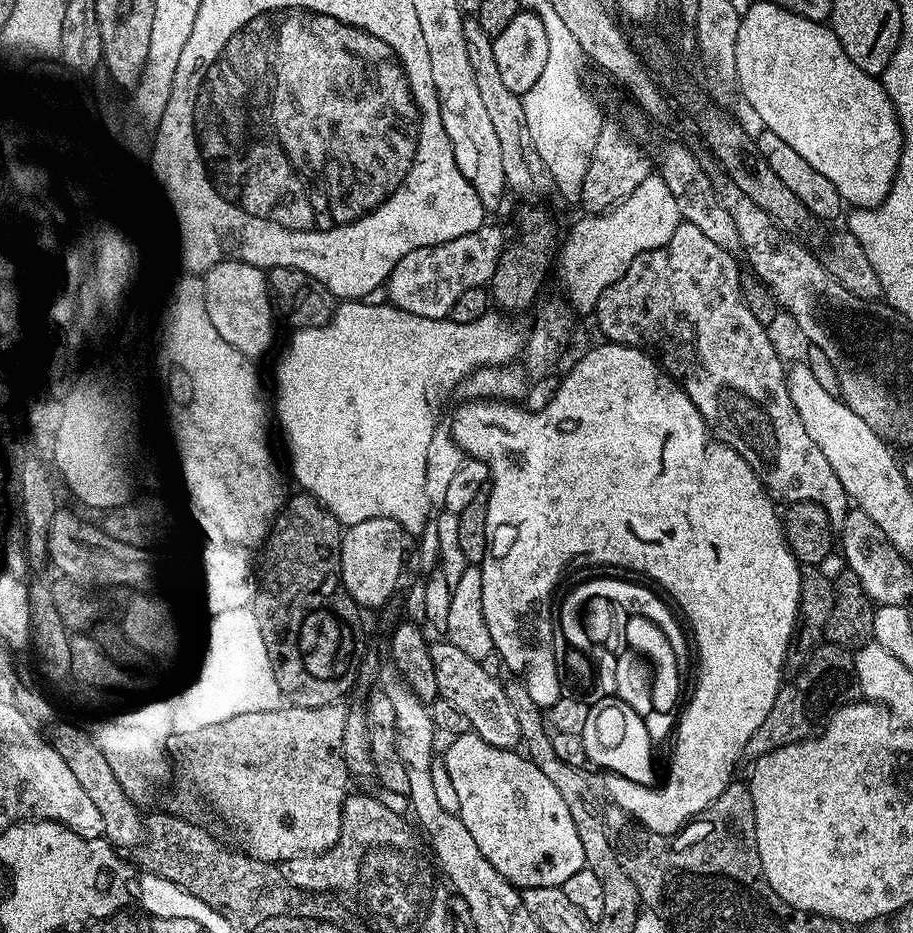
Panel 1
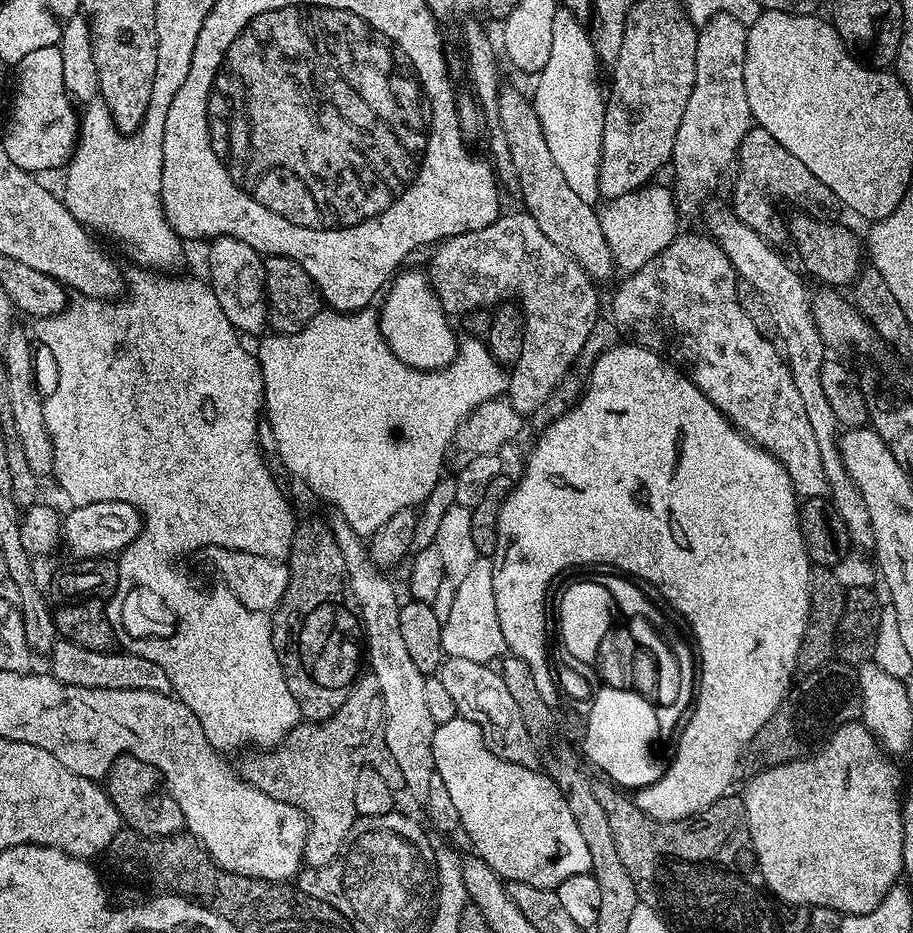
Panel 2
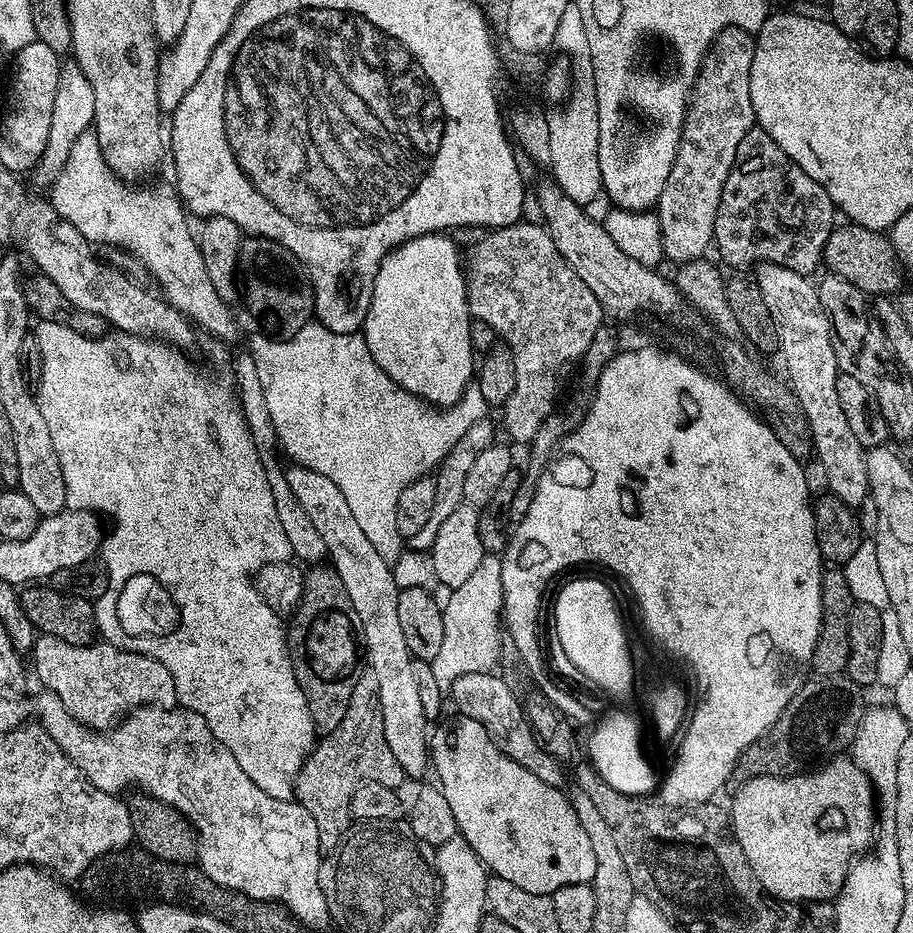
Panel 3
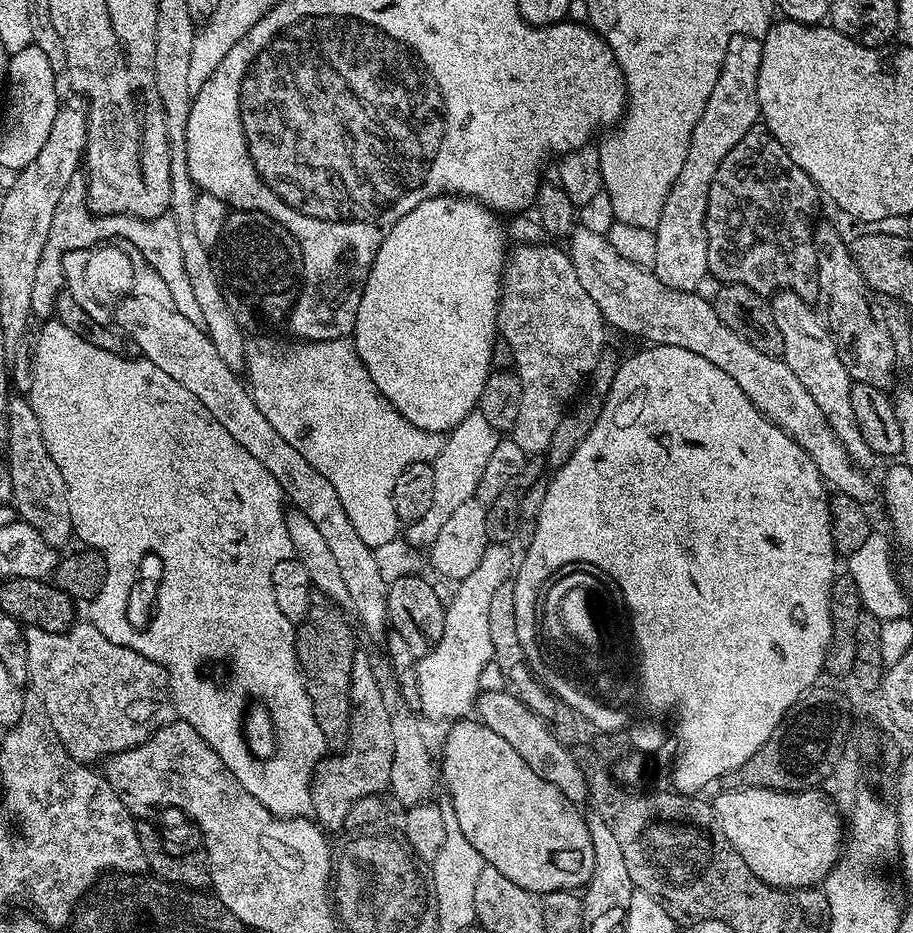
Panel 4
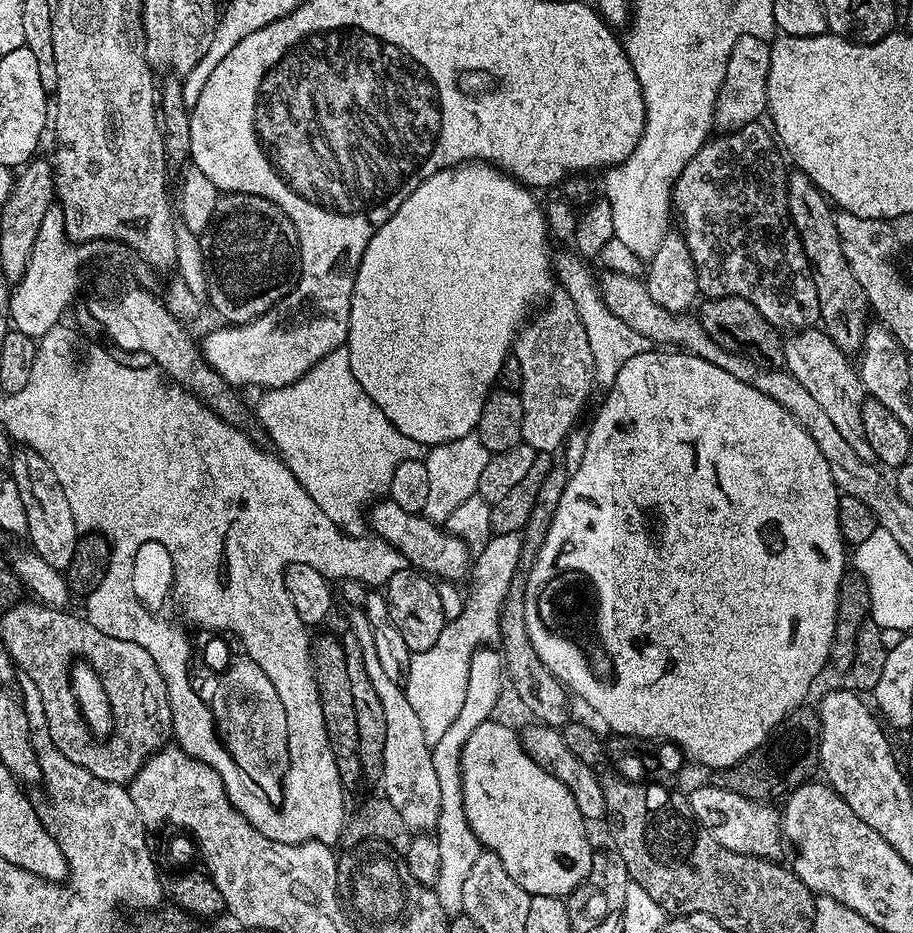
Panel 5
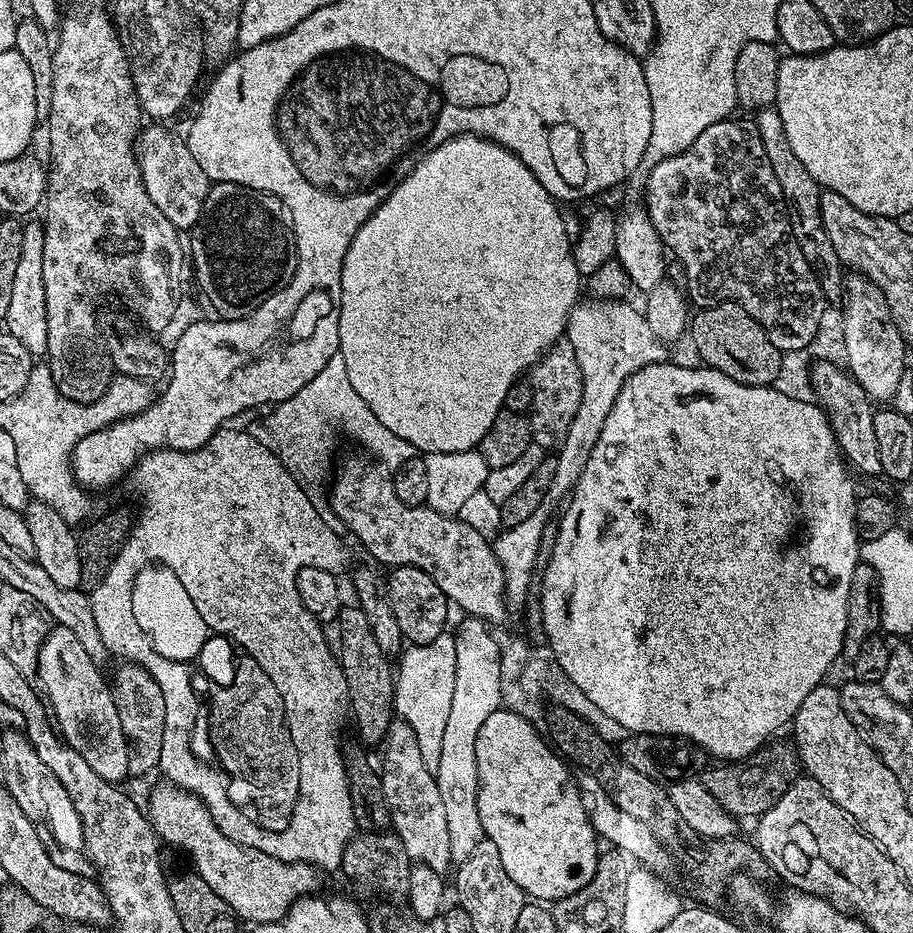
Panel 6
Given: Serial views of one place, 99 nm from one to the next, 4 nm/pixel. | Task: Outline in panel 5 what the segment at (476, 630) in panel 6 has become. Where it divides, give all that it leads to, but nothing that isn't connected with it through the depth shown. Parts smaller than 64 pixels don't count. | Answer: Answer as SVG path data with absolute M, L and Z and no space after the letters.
M492 646L477 649L470 662L462 710L458 710L458 718L454 718L454 723L446 730L446 734L442 734L442 738L438 738L438 742L431 745L438 790L442 794L438 805L438 822L434 829L438 854L442 854L442 866L438 866L438 882L434 885L434 891L438 902L442 902L444 911L449 914L463 913L462 888L466 883L466 874L470 874L470 866L474 866L474 861L482 851L480 840L474 830L470 830L470 822L466 822L466 810L462 802L462 746L470 739L470 734L474 734L474 730L482 726L482 722L491 720L491 711L505 687L506 666L501 653Z

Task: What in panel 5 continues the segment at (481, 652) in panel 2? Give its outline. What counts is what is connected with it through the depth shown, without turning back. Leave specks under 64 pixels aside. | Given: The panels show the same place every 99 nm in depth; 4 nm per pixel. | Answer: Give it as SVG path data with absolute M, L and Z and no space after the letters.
M519 533L491 535L475 555L470 572L472 584L470 590L467 589L462 614L445 623L442 634L438 634L438 642L434 642L430 650L413 652L407 661L408 677L403 677L402 687L406 698L410 698L410 706L418 710L418 718L430 746L446 734L454 718L458 718L458 710L462 710L473 653L485 646L499 645L500 610L518 566L521 540Z

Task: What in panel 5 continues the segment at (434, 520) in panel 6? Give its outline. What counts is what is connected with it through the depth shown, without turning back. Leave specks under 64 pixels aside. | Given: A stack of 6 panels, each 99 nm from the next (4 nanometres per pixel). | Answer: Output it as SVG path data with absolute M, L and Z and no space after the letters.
M390 498L381 499L372 510L371 531L373 528L376 531L373 533L379 539L390 542L390 546L399 550L411 567L440 580L453 582L460 582L463 576L465 579L469 575L470 549L459 537L445 530L441 525L433 524L423 514L402 510L402 506L398 506Z

